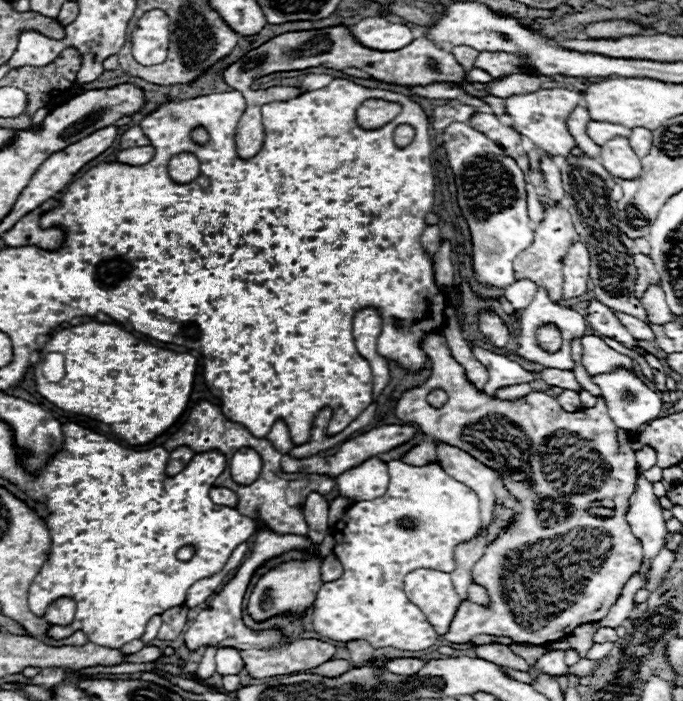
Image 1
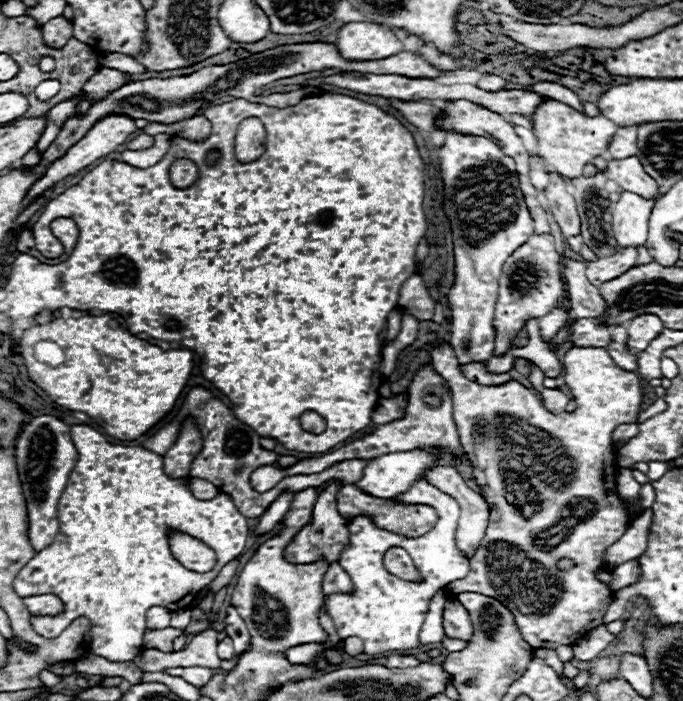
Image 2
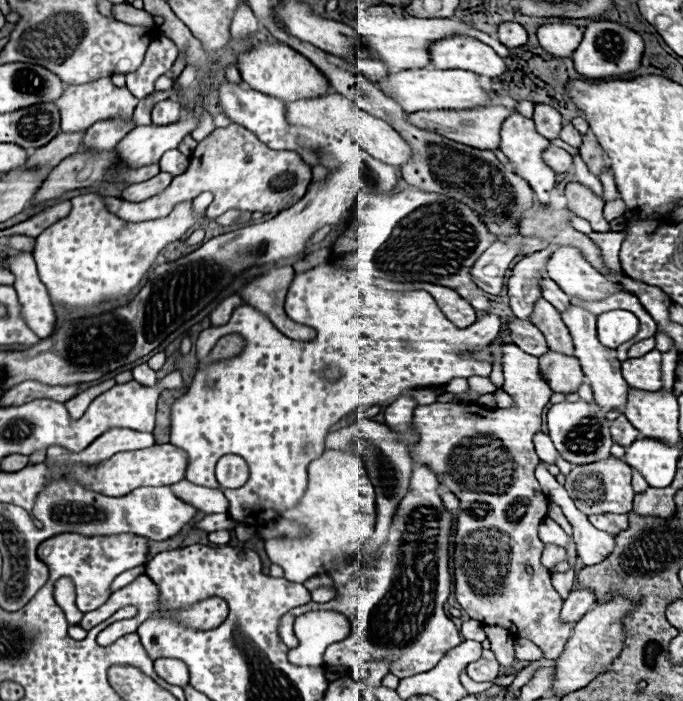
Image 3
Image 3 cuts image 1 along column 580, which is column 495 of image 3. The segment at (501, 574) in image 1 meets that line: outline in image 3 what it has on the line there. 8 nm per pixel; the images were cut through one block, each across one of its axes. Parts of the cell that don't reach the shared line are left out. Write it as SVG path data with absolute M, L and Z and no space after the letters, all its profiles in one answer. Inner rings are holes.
M528 388L520 402L510 408L486 410L476 404L428 404L416 406L412 428L420 436L420 442L408 448L408 454L414 464L422 464L436 472L436 478L442 486L446 486L458 500L466 514L458 514L456 518L456 538L454 538L454 586L456 598L460 606L472 620L482 624L498 624L510 630L518 638L532 640L542 652L544 658L554 660L564 650L568 636L572 634L574 624L560 622L562 598L550 584L550 572L540 564L540 556L544 544L538 538L538 524L546 516L548 498L542 494L540 484L534 478L536 464L540 458L534 452L532 438L540 432L542 410L550 400L550 390L538 392ZM504 470L504 472L492 472ZM474 502L488 504L486 514L478 516L472 510ZM526 566L534 568L534 574L526 572Z

